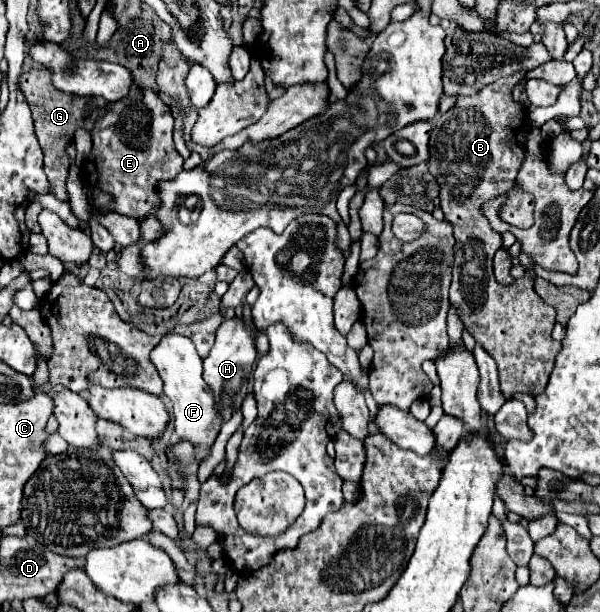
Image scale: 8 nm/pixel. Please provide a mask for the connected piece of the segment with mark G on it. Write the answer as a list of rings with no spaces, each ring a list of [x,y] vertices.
[[[43,67],[41,69],[31,69],[31,71],[25,71],[21,73],[19,77],[19,89],[23,91],[31,111],[33,111],[33,125],[35,125],[35,135],[39,139],[39,145],[43,149],[43,169],[45,169],[45,175],[53,187],[53,195],[59,199],[59,201],[69,201],[67,197],[67,189],[65,189],[65,181],[67,181],[67,171],[69,171],[69,155],[65,151],[65,147],[73,141],[73,133],[79,129],[79,127],[93,127],[95,119],[99,119],[105,109],[95,109],[87,119],[83,119],[83,111],[87,107],[87,99],[77,99],[77,95],[61,95],[61,91],[53,91],[53,85],[49,83],[49,71],[45,71]]]

